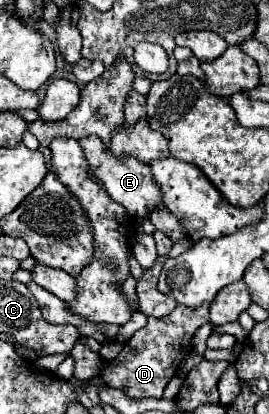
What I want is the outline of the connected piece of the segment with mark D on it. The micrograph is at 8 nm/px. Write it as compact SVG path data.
M177 306L169 316L147 318L145 328L133 334L115 360L103 362L99 378L105 386L123 390L129 398L161 398L165 386L179 370L185 354L191 352L191 338L195 330L209 322L209 306Z

